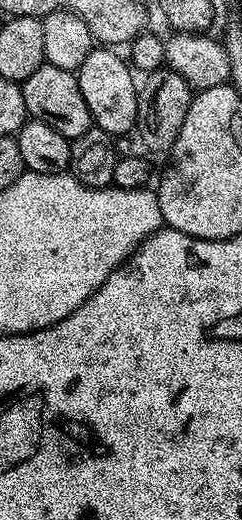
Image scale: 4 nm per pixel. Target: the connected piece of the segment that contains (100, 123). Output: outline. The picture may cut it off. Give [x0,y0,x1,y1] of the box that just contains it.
[75,48,137,134]

